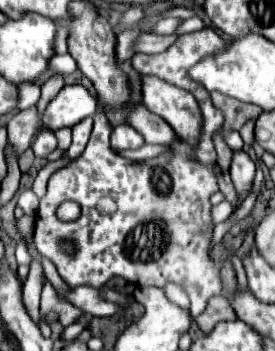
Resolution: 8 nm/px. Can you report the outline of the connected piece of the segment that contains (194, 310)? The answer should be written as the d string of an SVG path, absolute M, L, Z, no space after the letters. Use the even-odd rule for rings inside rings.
M204 28L192 34L182 34L176 44L172 44L170 52L162 54L136 54L132 58L132 66L140 74L152 74L160 76L166 82L184 88L192 92L192 96L198 100L200 112L202 112L202 130L200 130L200 140L196 146L188 142L172 142L170 152L160 154L156 158L144 160L144 162L130 162L126 158L116 153L110 147L110 134L112 126L108 122L104 112L96 112L93 117L93 129L89 142L82 153L82 156L68 164L66 168L56 170L50 176L48 182L48 192L44 198L40 198L40 208L38 208L38 218L34 222L34 244L38 252L46 258L52 260L56 266L60 278L70 286L92 286L92 288L102 288L110 278L124 278L130 284L136 286L156 286L164 288L168 282L178 284L184 288L188 294L192 306L190 314L196 318L208 298L212 296L224 296L224 288L220 284L220 266L218 262L212 262L210 254L210 238L212 238L212 226L210 226L210 196L218 192L218 182L216 182L216 150L212 144L212 134L220 128L222 116L220 110L216 110L210 102L208 90L194 82L188 76L188 70L198 64L206 56L214 56L226 48L226 40L214 30L214 28ZM62 202L78 202L80 204L80 218L74 222L62 222L56 216L56 208ZM68 240L74 244L74 254L66 254L62 250L62 242Z

